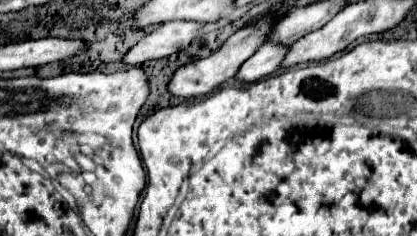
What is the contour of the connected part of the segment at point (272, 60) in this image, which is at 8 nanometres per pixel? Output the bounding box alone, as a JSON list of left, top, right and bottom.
[238,41,290,81]

